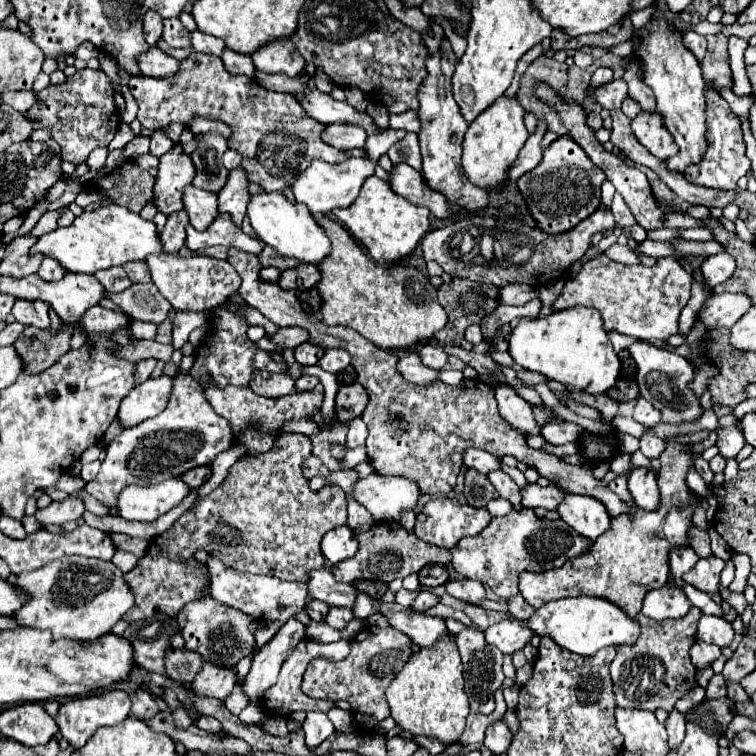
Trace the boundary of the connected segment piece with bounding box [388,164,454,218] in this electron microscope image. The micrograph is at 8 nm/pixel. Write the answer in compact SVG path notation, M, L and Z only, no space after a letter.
M408 164L392 166L388 184L398 196L418 206L426 206L436 218L454 216L446 210L446 198L442 198L442 194L434 194L434 190L426 190L426 186L422 186L422 176L418 174L418 170L410 168Z

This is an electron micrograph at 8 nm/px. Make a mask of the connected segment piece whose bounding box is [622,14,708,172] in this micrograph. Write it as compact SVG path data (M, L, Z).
M658 14L650 20L646 26L648 34L640 38L640 46L632 52L630 58L622 60L622 68L626 70L626 64L630 60L638 60L640 72L642 72L642 82L654 90L656 96L656 112L662 116L664 126L668 132L674 136L676 144L680 146L680 152L672 158L666 160L666 164L672 170L684 172L686 166L700 162L702 152L706 152L706 100L704 100L704 90L706 82L702 78L702 68L698 60L690 54L690 50L682 42L682 32L678 32L664 14Z

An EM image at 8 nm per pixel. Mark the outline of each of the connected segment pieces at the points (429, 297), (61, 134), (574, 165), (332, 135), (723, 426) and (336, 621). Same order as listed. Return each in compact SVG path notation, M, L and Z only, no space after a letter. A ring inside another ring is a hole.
M314 216L332 242L330 254L318 262L322 274L316 284L322 298L322 322L326 326L346 326L380 348L406 348L422 338L434 336L446 324L446 312L438 304L436 288L428 276L410 266L384 268L368 258L350 234L328 216Z
M86 68L76 72L72 78L68 78L68 82L36 92L36 98L38 102L26 112L26 118L30 122L38 122L38 126L48 126L50 136L60 144L60 158L74 166L86 162L88 154L96 146L108 144L120 124L110 78L102 70Z
M560 136L556 142L546 146L542 162L518 178L516 186L538 228L546 234L560 234L574 228L598 210L600 186L604 180L606 176L602 170L598 170L598 166L592 166L586 152L570 136Z
M328 124L322 132L322 142L338 148L338 150L350 150L350 148L362 148L366 142L366 132L360 126L354 124Z
M734 414L728 416L720 416L718 418L718 428L714 430L718 440L716 440L716 448L720 450L722 458L734 458L742 446L744 446L744 438L742 432L738 428L738 418Z
M330 608L328 610L328 614L326 614L326 624L330 624L330 626L334 626L334 628L344 628L350 620L352 620L354 616L352 616L352 610L350 608Z

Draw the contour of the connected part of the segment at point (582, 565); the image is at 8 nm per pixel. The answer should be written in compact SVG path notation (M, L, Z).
M684 444L666 446L666 450L662 452L662 458L660 458L660 464L662 464L662 468L658 472L658 484L660 484L660 494L662 494L662 506L650 514L646 514L644 510L636 510L634 520L630 520L626 516L612 518L610 530L606 530L606 534L598 536L586 554L570 558L562 568L554 568L554 570L542 572L542 574L522 572L520 574L520 594L530 606L538 608L544 602L558 600L558 598L570 598L570 596L596 596L596 598L614 602L620 610L624 610L626 614L630 614L630 618L634 618L642 608L644 596L650 590L662 588L666 584L668 552L672 546L686 546L686 530L692 526L694 496L686 486L686 472L694 464L692 464L692 454L688 452L688 446L684 446Z

